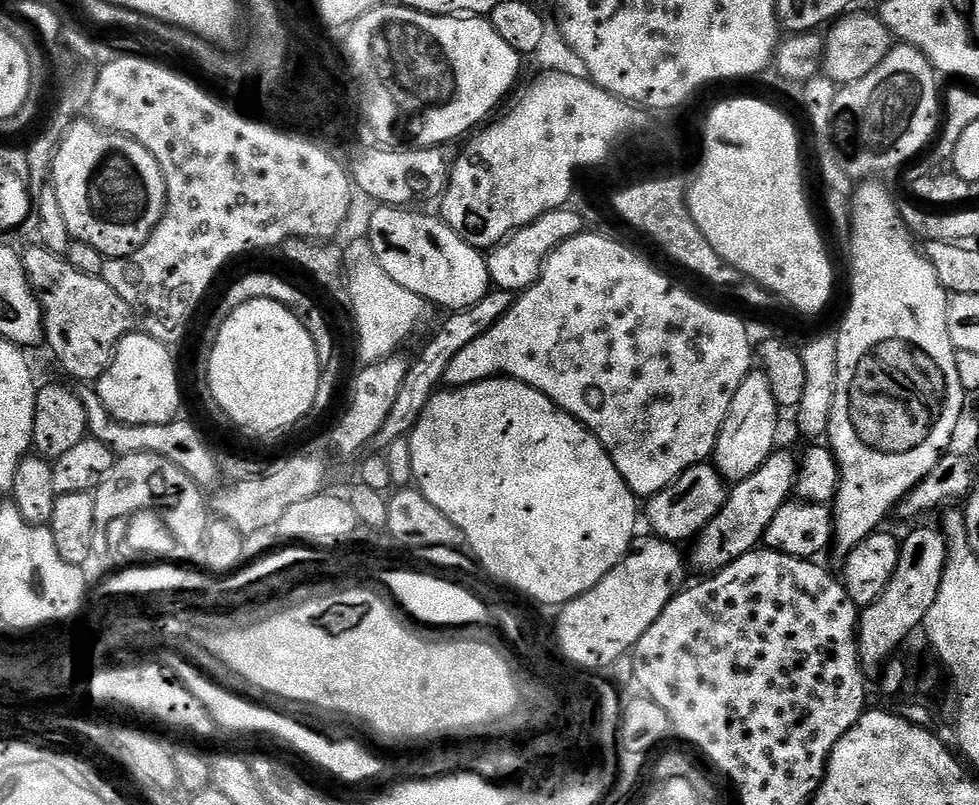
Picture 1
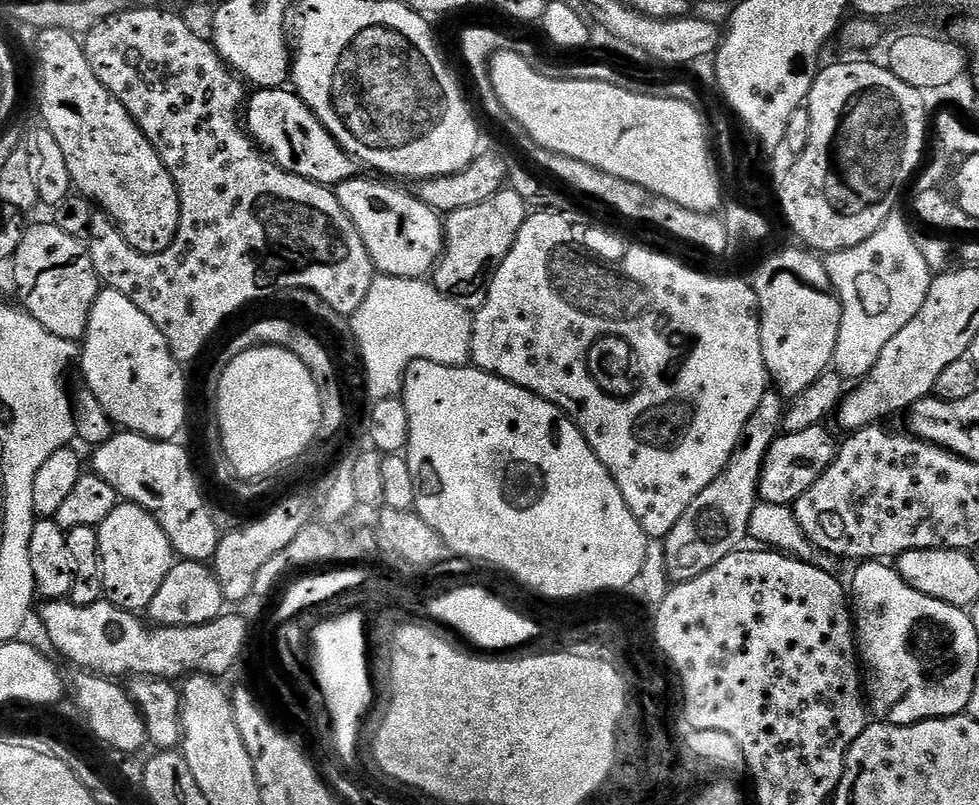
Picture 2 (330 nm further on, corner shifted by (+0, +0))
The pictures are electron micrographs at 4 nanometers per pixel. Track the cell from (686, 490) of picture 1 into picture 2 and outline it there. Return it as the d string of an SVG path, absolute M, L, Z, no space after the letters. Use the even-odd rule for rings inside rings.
M824 424L810 426L810 430L784 432L779 435L770 445L764 465L761 467L759 499L766 504L795 505L796 500L802 498L802 494L806 494L806 490L810 490L810 486L814 486L814 482L818 482L818 478L828 469L830 462L836 456L837 447L838 440L832 437L831 430Z

